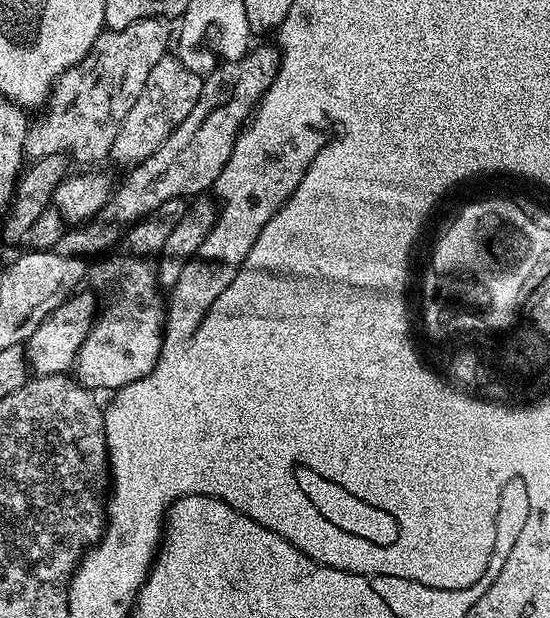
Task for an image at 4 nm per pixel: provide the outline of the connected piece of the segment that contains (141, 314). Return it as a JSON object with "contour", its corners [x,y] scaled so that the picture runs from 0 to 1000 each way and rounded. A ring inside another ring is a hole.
{"contour":[[[233,427],[225,440],[233,440],[233,447],[215,453],[218,468],[211,481],[191,498],[187,494],[164,540],[156,540],[156,553],[149,553],[138,574],[135,613],[153,628],[225,628],[236,618],[251,618],[251,612],[265,612],[291,578],[300,487],[295,479],[276,479],[276,472],[269,472],[269,434],[262,434],[262,427]]]}

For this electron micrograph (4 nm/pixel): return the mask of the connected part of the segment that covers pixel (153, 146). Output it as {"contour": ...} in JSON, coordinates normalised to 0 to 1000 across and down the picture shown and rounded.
{"contour":[[[300,87],[287,107],[273,113],[273,126],[265,126],[265,139],[258,152],[251,152],[251,165],[236,172],[215,210],[215,223],[207,223],[202,264],[242,269],[273,256],[273,249],[280,249],[280,243],[287,243],[287,236],[295,236],[295,230],[302,230],[302,223],[309,223],[309,217],[316,217],[316,210],[331,204],[338,184],[353,178],[355,168],[360,167],[360,152],[367,152],[369,138],[364,120],[342,113],[318,89]]]}

